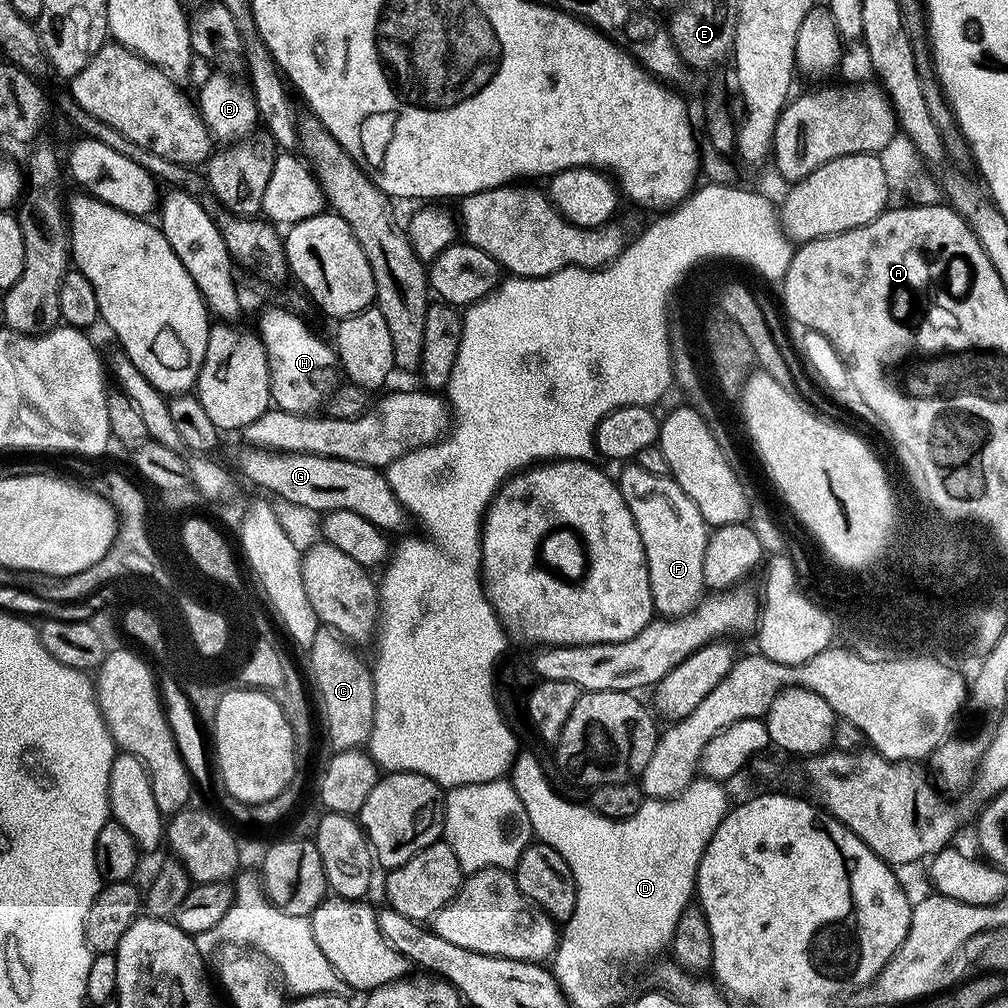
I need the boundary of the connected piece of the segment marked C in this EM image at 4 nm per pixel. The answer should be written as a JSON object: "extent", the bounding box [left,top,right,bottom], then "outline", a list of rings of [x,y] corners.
{"extent":[306,626,376,752],"outline":[[[327,626],[317,627],[314,642],[307,645],[306,648],[306,652],[308,652],[308,672],[312,675],[310,688],[314,693],[314,708],[318,713],[318,724],[319,727],[320,724],[324,727],[324,736],[328,739],[329,746],[336,752],[351,752],[367,745],[374,726],[376,695],[372,685],[372,668],[369,665],[364,665],[363,658],[355,651],[359,652],[343,636]]]}

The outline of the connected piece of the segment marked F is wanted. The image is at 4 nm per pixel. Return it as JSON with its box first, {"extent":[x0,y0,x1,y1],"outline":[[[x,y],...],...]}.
{"extent":[618,462,710,618],"outline":[[[634,462],[625,463],[621,468],[624,469],[618,475],[620,493],[626,506],[630,506],[630,514],[634,514],[642,538],[653,609],[664,618],[685,616],[706,595],[702,558],[706,558],[710,526],[671,475],[649,474]]]}

